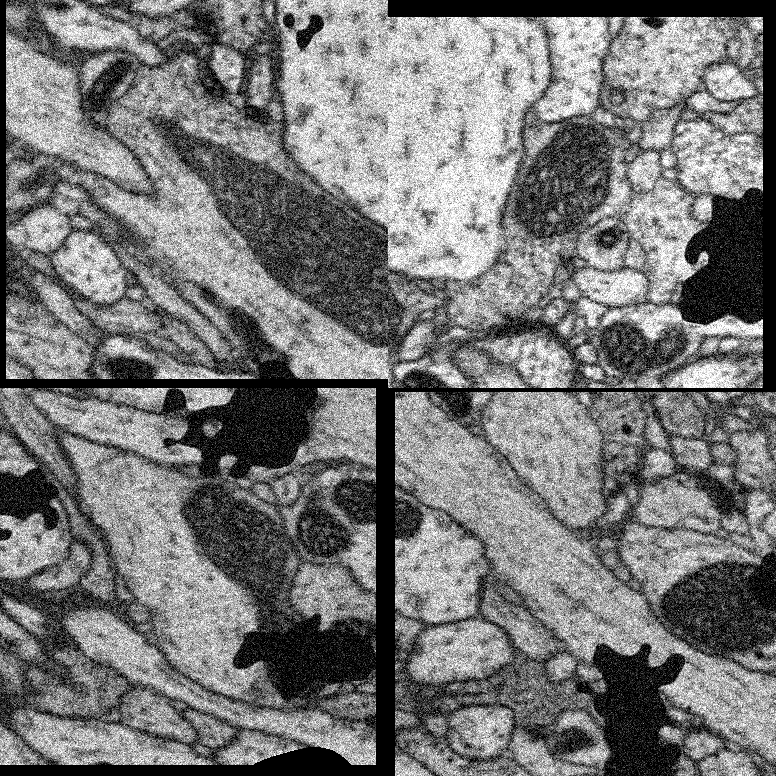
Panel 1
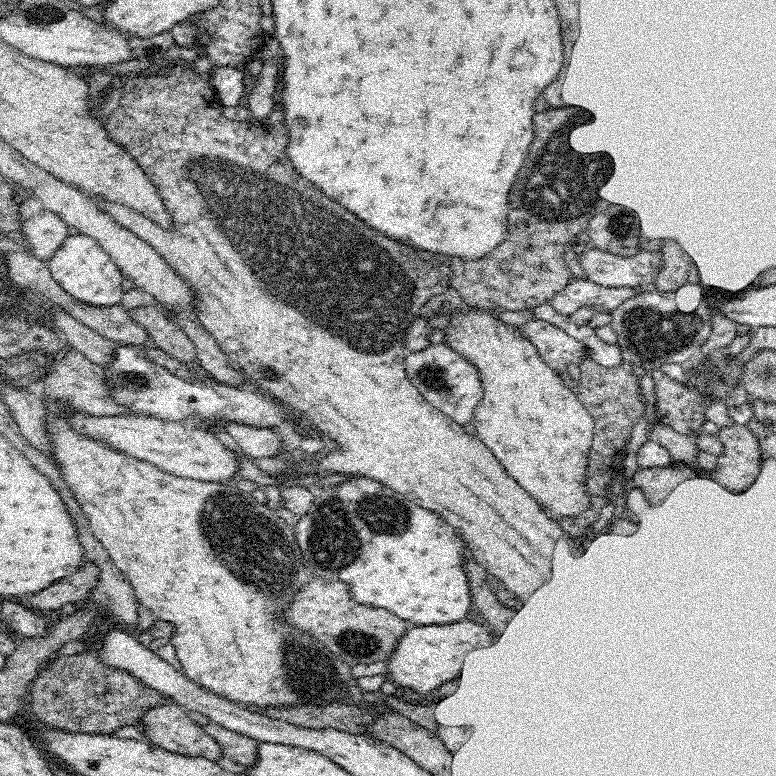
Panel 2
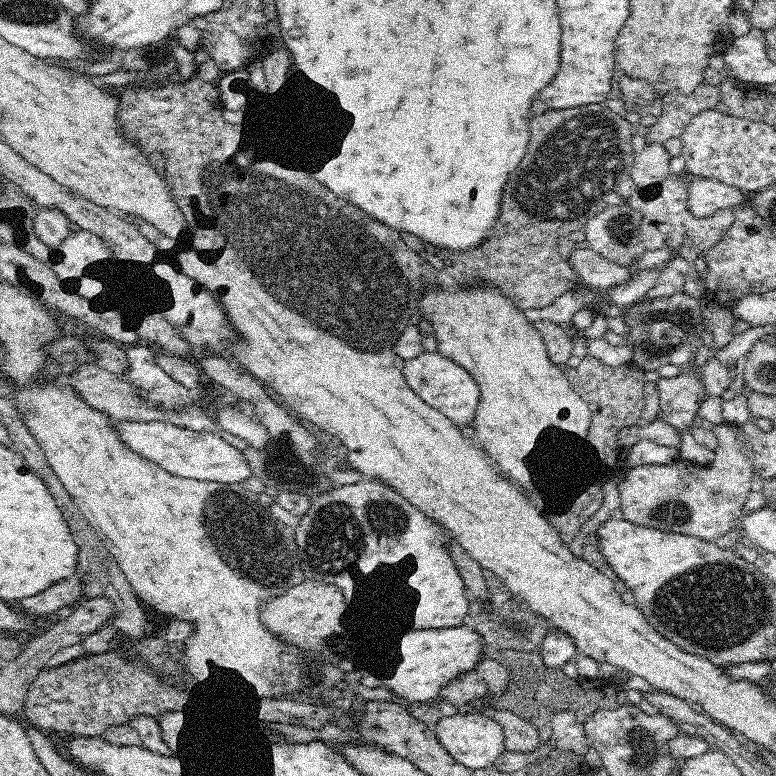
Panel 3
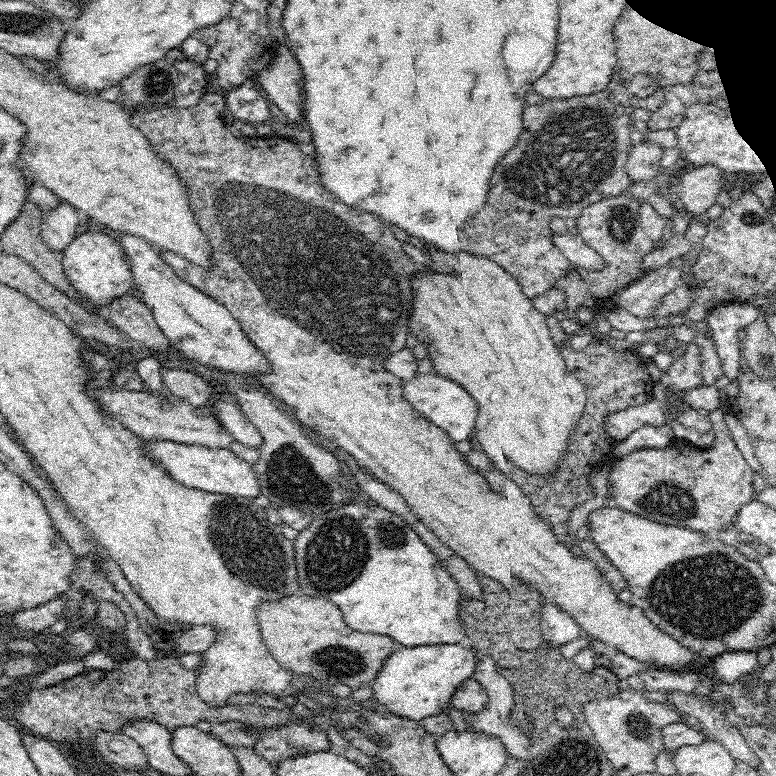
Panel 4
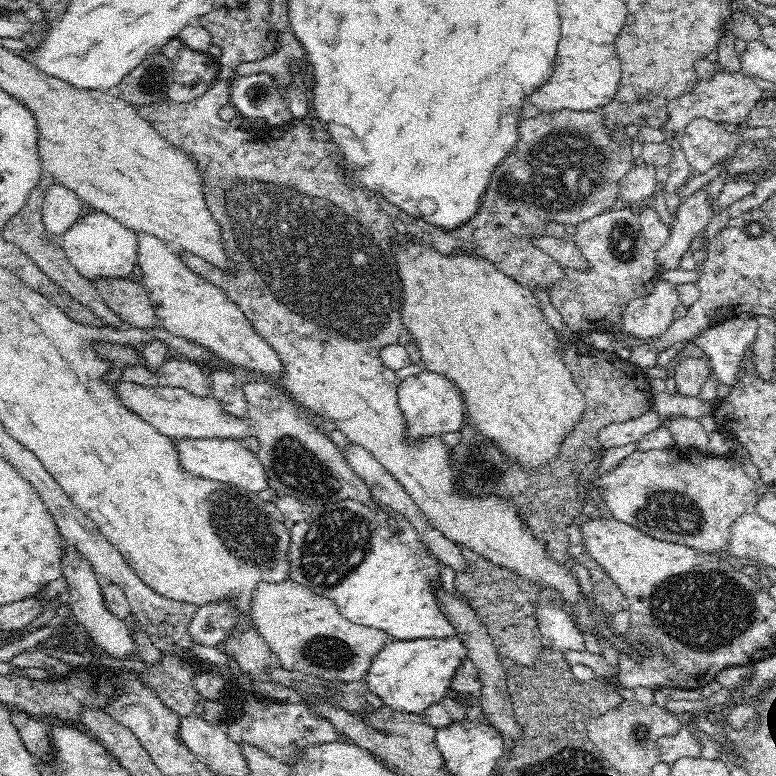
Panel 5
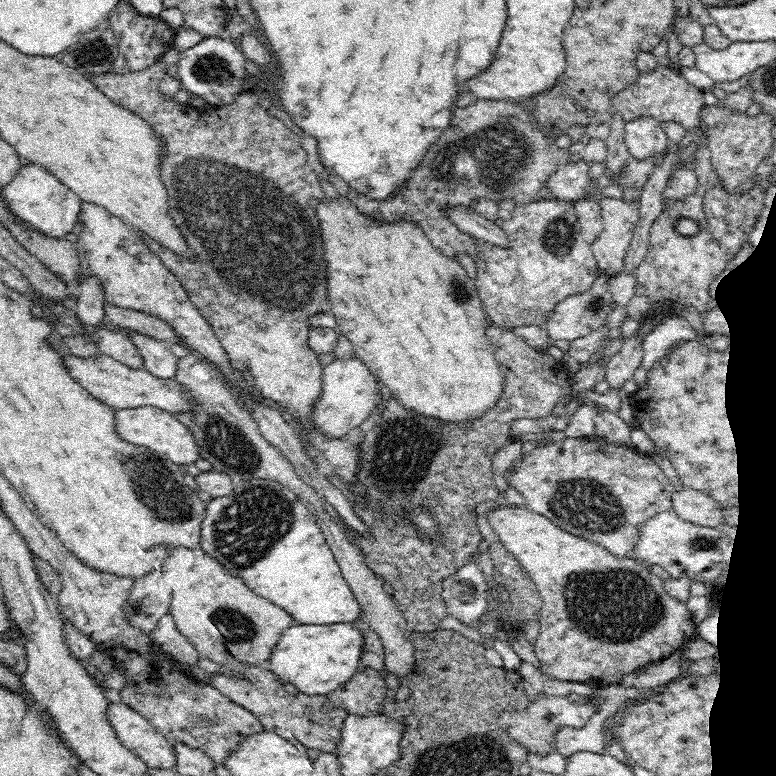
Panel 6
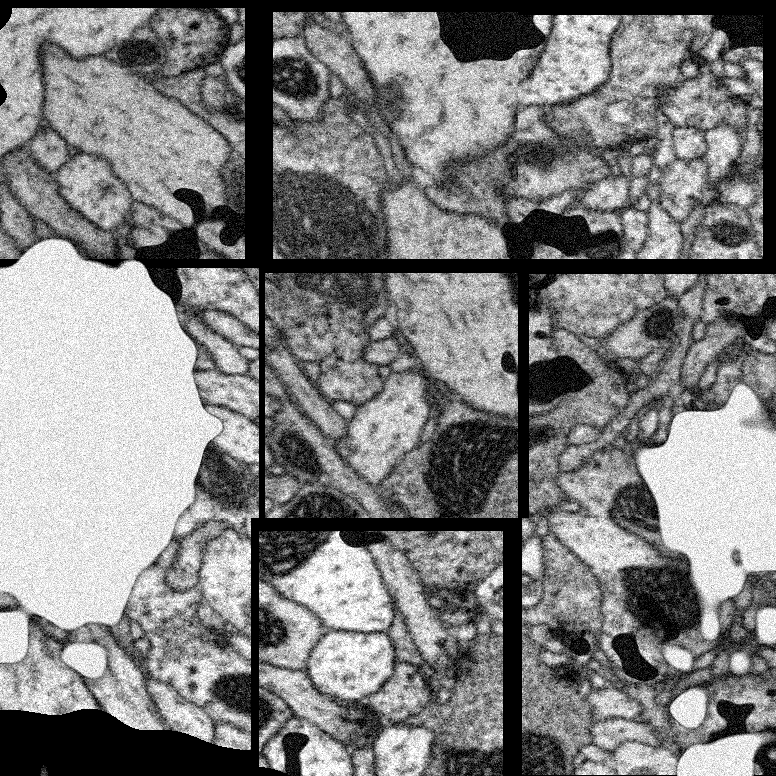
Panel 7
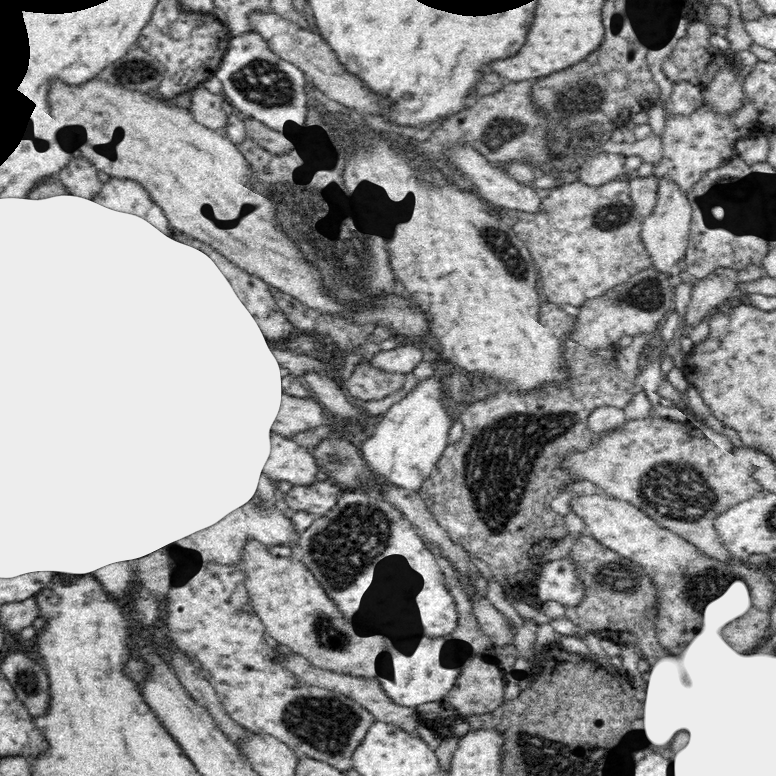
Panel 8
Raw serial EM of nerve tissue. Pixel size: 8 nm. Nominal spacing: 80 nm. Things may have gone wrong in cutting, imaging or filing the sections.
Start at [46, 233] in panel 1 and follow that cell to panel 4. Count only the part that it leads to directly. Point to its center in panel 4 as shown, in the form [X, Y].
[59, 228]

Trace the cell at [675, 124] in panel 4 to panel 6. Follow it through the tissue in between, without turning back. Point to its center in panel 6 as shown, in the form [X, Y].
[665, 95]

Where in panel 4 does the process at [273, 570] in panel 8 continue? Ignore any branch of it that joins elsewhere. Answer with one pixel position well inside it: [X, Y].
[309, 636]

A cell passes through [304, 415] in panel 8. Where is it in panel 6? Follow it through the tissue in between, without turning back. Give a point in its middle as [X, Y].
[104, 378]

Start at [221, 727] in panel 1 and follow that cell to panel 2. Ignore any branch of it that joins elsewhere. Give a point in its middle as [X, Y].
[242, 750]

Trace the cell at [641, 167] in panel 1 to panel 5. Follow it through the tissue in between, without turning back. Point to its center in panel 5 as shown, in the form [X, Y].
[638, 187]

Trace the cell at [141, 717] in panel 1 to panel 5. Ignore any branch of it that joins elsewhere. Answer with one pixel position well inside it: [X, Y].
[210, 744]

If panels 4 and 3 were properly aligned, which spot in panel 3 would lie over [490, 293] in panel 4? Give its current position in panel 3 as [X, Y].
[492, 305]

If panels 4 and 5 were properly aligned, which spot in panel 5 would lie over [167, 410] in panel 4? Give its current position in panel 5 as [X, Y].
[165, 398]

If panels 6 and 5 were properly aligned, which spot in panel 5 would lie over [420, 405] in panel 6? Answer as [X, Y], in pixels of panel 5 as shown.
[495, 422]

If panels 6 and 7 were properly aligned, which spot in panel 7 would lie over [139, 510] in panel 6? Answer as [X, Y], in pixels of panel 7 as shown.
[203, 507]

